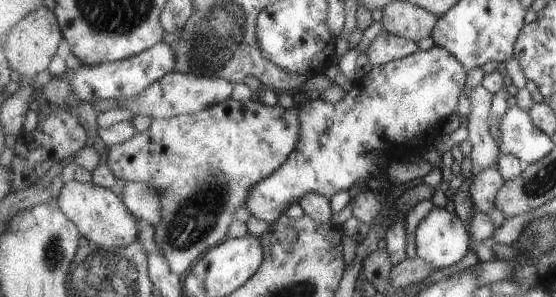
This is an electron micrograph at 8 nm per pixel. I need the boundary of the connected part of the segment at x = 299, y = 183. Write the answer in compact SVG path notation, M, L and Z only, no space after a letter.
M433 45L433 47L428 50L417 50L417 52L413 53L410 57L375 67L369 75L353 85L350 91L346 93L346 97L340 103L330 103L324 101L323 99L317 101L307 101L307 104L304 104L301 108L302 132L296 149L291 153L287 162L280 169L275 171L275 174L272 174L267 180L261 181L261 183L255 187L252 197L246 206L247 210L255 218L275 225L275 223L285 214L287 209L289 209L293 203L300 204L306 194L314 192L330 198L341 191L348 191L351 187L353 187L353 185L357 185L357 183L361 181L366 182L371 175L375 175L375 173L377 173L377 155L379 155L379 151L383 151L383 147L385 147L385 143L387 143L387 141L391 143L404 144L409 140L412 140L415 136L421 137L421 139L425 141L426 137L430 140L431 136L435 137L435 134L439 133L438 127L440 127L452 113L457 113L458 111L457 101L459 101L461 91L463 91L463 85L465 85L465 81L467 81L467 74L468 69L458 60L458 58L456 58L452 53L449 53L449 51L447 51L444 47Z

